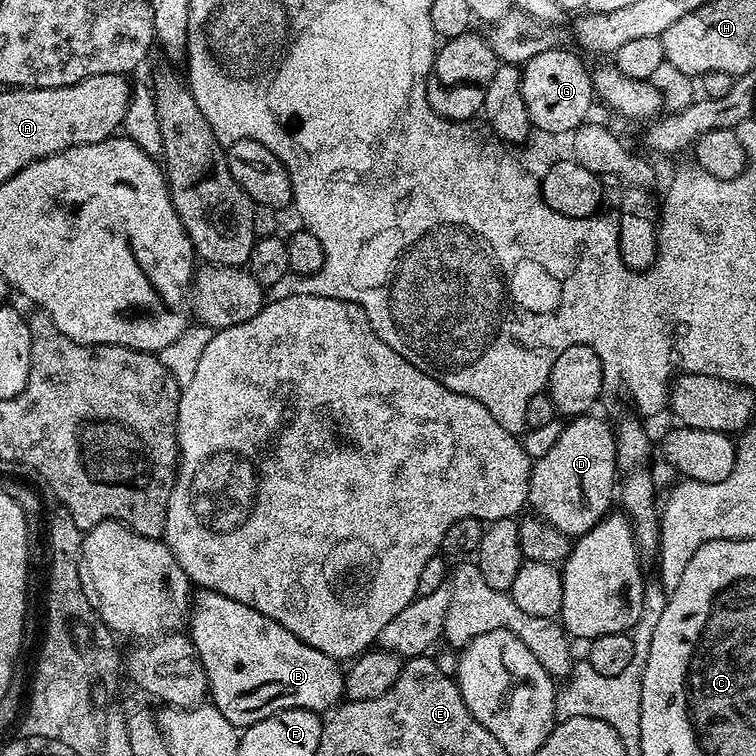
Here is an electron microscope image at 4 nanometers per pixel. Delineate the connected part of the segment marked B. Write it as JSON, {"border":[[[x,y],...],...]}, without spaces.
{"border":[[[197,591],[190,601],[186,632],[206,670],[211,703],[226,718],[226,722],[238,730],[249,728],[254,722],[262,722],[262,718],[270,718],[270,714],[291,708],[305,708],[324,714],[345,699],[344,672],[338,661],[290,634],[290,630],[274,622],[274,618],[266,618],[266,614],[242,602],[234,602],[234,598],[226,598],[226,594]]]}

